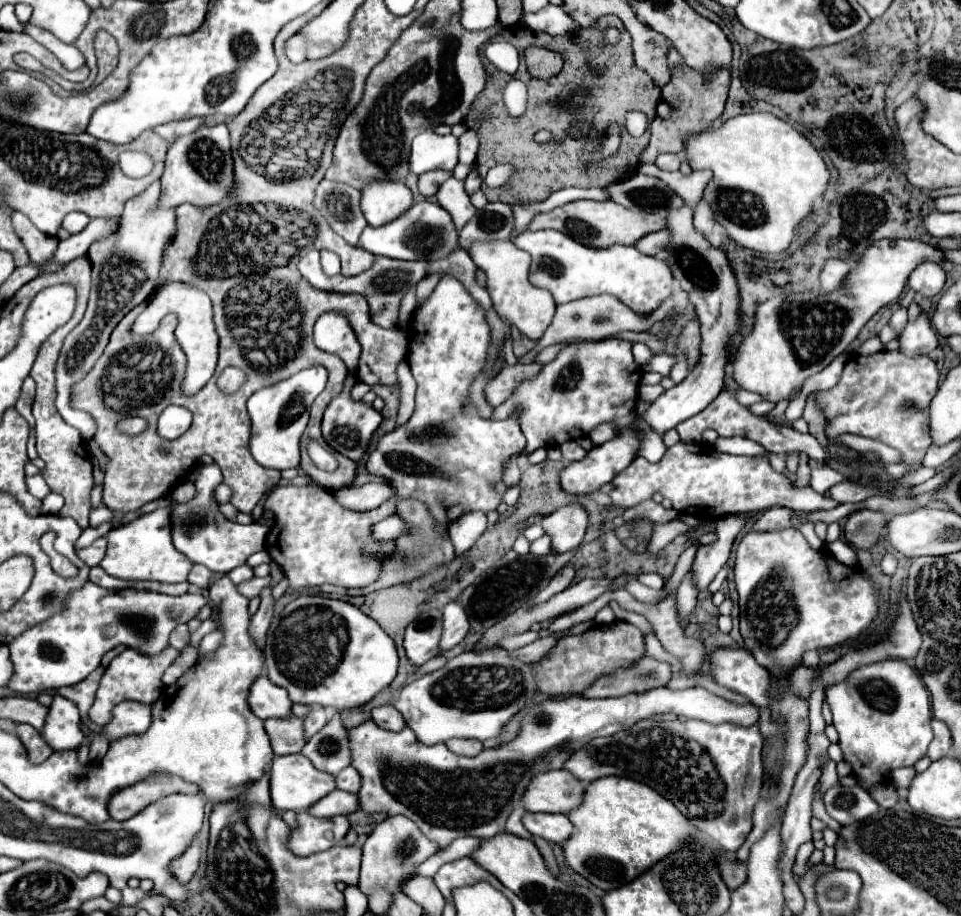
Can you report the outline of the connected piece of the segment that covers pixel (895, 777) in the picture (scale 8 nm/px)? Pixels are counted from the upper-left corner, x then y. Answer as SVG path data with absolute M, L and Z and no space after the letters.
M913 767L895 769L895 771L891 773L891 783L893 783L895 787L907 787L913 777L915 777L915 769L913 769Z

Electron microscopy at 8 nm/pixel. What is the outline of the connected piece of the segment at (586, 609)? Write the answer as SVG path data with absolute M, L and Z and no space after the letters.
M619 589L619 591L614 592L608 591L603 593L601 597L597 597L595 601L591 601L591 603L587 603L587 605L575 609L575 611L571 611L571 613L565 613L565 615L557 617L557 619L549 625L549 629L551 629L551 631L563 631L563 629L575 625L575 621L581 623L581 621L593 619L596 613L601 608L608 605L611 600L619 603L619 607L625 609L625 611L635 611L635 613L641 613L641 615L647 617L647 621L649 621L649 623L653 625L653 629L655 629L657 639L659 639L661 645L665 647L665 651L669 651L671 655L675 655L675 657L681 661L681 675L701 675L701 667L703 667L703 663L707 661L705 643L703 643L701 639L697 639L697 637L689 637L689 635L685 633L685 629L679 627L677 617L675 617L675 599L673 599L673 597L667 597L665 601L661 601L661 603L657 603L657 605L643 605L643 603L639 603L637 599L633 599L631 594L624 589Z

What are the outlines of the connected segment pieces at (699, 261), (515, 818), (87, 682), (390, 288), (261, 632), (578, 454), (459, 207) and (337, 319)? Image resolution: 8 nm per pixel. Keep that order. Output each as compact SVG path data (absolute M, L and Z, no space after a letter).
M683 205L681 209L669 209L667 213L667 229L671 233L669 245L667 245L667 263L673 269L673 277L679 281L681 289L685 293L689 293L689 301L695 305L697 317L701 321L701 359L699 363L691 369L691 373L677 383L675 387L667 389L661 397L657 397L645 413L639 415L639 423L649 425L655 433L663 435L669 429L675 429L681 421L697 415L699 411L703 411L721 391L723 387L723 373L725 373L725 365L729 361L727 357L727 339L731 333L737 331L737 283L731 271L731 265L725 257L725 253L721 249L715 249L709 245L709 241L695 231L693 227L693 211Z
M523 807L515 809L515 811L509 815L507 829L509 829L511 833L517 833L519 837L525 837L525 839L531 839L531 841L533 841L533 835L529 835L529 833L527 833L527 829L521 825L521 815L523 815L523 813L525 813L525 809L523 809Z
M100 665L86 679L77 683L77 685L69 685L69 687L61 687L57 689L59 695L63 695L65 699L73 701L79 711L81 711L81 719L85 719L87 709L91 707L93 699L95 699L95 691L99 687L100 679L105 671L105 668Z
M312 250L312 267L309 267L309 261L299 261L297 263L301 275L313 285L313 287L331 287L333 291L343 291L343 293L359 293L369 301L369 309L371 309L371 317L373 323L377 323L379 327L395 327L399 321L399 307L401 307L401 299L403 293L407 293L411 287L415 287L423 277L427 277L431 273L431 263L429 261L399 261L399 259L389 259L389 257L375 257L373 267L369 267L367 271L355 275L355 277L345 277L345 275L335 275L329 277L323 273L320 264L320 253Z
M265 587L265 589L259 593L259 599L261 599L261 605L259 605L259 611L251 617L249 633L251 633L251 637L257 641L257 645L263 647L263 645L265 645L265 633L267 633L269 623L271 623L271 617L273 617L275 599L273 599L269 587Z
M565 441L561 447L561 453L563 453L563 459L565 461L581 461L585 455L587 455L587 451L577 443L577 441Z
M455 177L447 179L441 185L441 189L435 193L435 197L437 197L439 205L445 207L453 215L457 229L461 229L475 213L475 207L471 205L469 195L463 189L463 181L457 181Z
M323 313L315 323L315 343L323 351L339 355L349 371L358 367L361 347L345 315Z

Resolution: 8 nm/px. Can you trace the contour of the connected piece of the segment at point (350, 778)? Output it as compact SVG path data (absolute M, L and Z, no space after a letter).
M345 767L337 777L335 777L335 781L337 781L337 787L339 789L343 789L343 791L349 791L349 793L357 793L359 789L361 789L361 775L359 775L359 771L355 769L355 767Z

